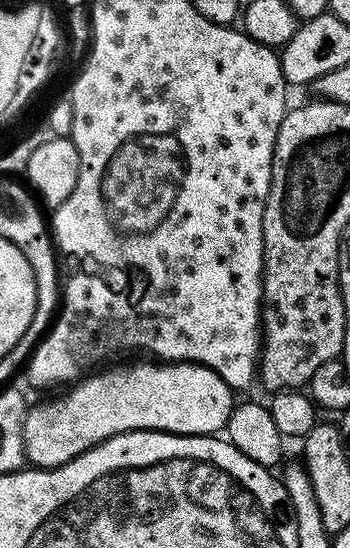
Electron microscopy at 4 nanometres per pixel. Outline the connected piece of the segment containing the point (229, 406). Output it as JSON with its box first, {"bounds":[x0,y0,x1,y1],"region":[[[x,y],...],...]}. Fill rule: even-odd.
{"bounds":[23,362,235,469],"region":[[[149,362],[153,363],[129,363],[110,371],[98,370],[78,379],[66,390],[69,391],[66,395],[37,403],[34,407],[32,404],[25,412],[23,425],[26,460],[37,469],[58,467],[95,445],[128,431],[169,431],[173,435],[217,435],[224,432],[235,406],[235,392],[219,373],[202,363]]]}

